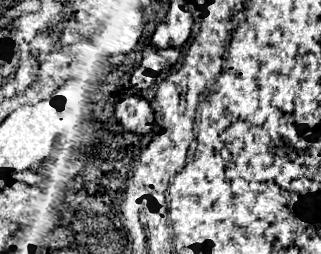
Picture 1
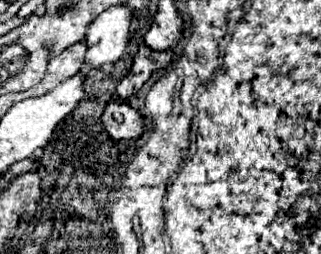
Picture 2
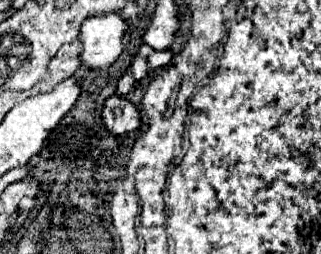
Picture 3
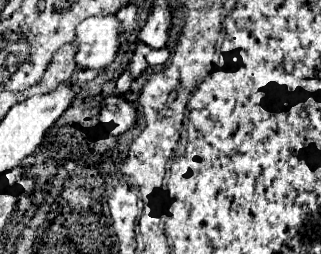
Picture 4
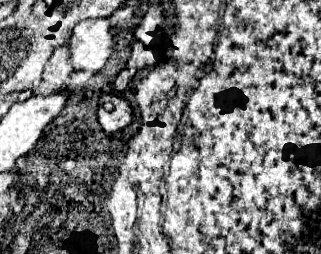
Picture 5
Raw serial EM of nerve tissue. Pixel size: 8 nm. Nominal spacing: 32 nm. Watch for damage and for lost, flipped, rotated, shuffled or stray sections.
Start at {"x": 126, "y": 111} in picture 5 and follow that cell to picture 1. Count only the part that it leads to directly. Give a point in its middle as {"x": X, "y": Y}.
{"x": 134, "y": 113}

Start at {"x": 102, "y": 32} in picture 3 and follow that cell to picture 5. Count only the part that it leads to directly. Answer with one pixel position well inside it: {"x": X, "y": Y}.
{"x": 90, "y": 46}

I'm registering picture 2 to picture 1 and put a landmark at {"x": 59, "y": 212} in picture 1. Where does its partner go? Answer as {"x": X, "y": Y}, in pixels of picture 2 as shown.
{"x": 57, "y": 222}

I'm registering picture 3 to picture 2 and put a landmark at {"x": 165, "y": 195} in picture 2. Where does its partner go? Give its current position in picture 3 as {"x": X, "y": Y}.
{"x": 166, "y": 192}

